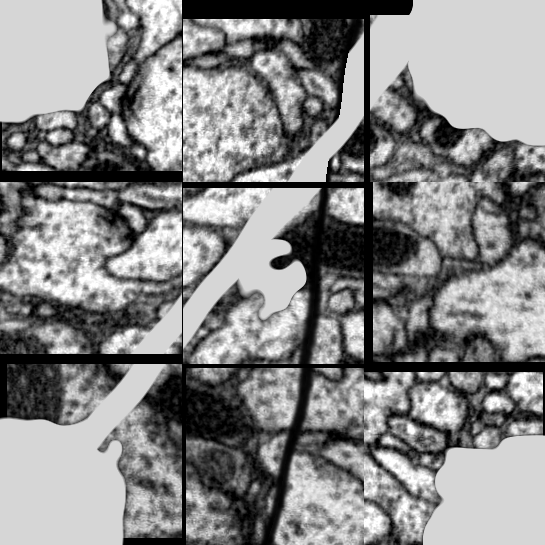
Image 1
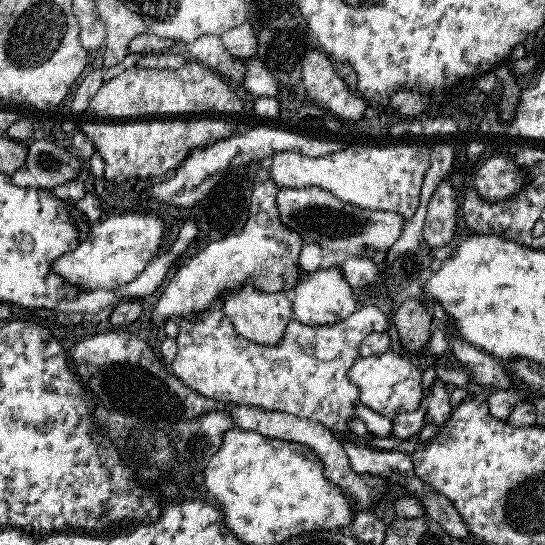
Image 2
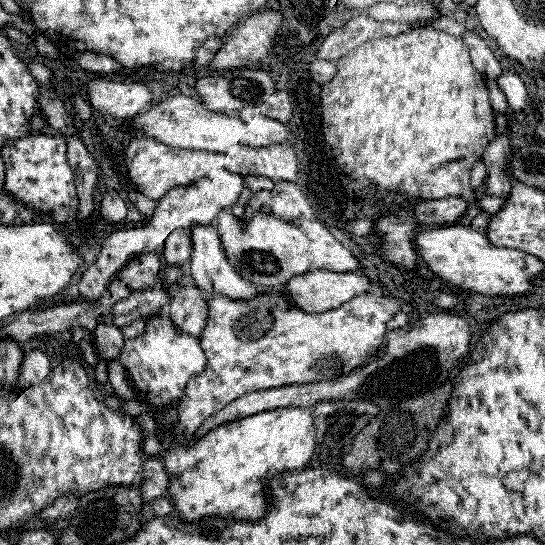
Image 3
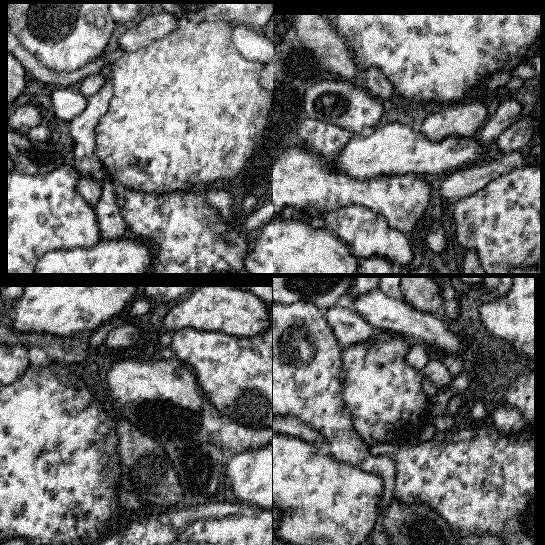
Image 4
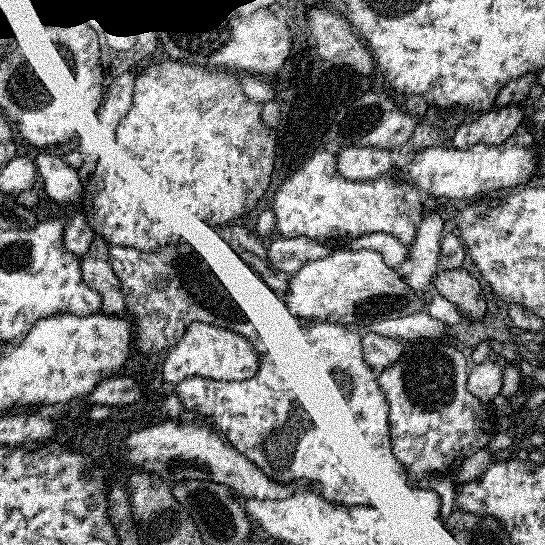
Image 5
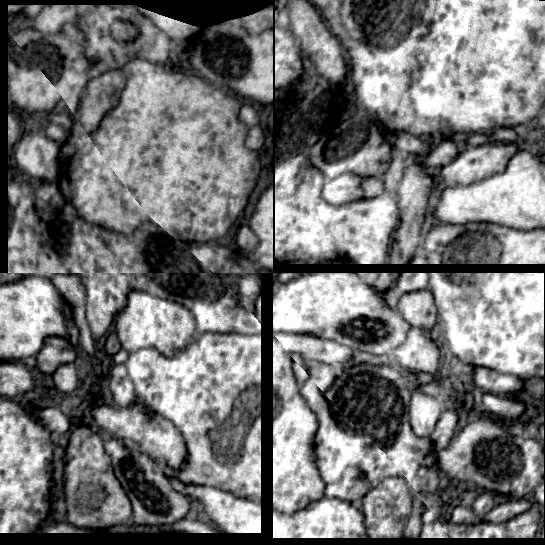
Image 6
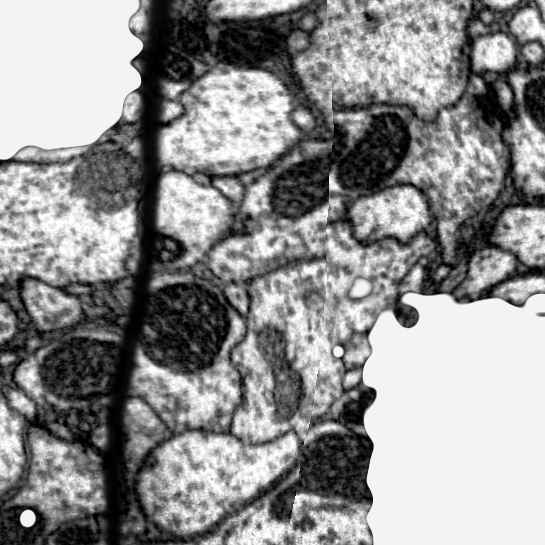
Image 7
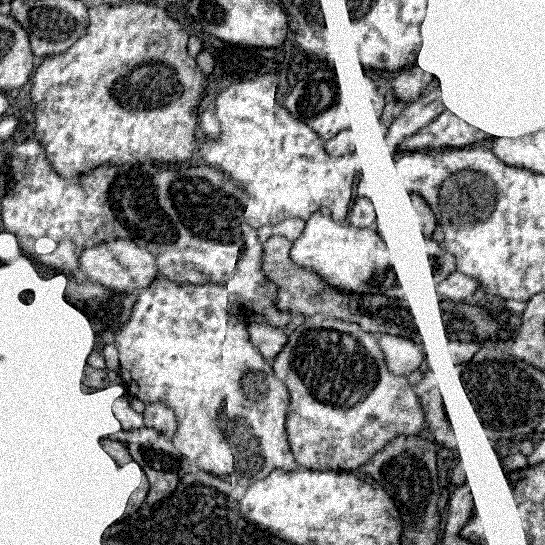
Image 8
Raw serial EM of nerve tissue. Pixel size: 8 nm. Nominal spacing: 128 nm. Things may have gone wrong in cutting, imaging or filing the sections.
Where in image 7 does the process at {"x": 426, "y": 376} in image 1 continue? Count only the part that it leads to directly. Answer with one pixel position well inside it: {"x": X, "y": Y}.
{"x": 237, "y": 296}

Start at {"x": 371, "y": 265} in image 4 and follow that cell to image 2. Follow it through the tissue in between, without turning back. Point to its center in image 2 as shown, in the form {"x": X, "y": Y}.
{"x": 322, "y": 299}

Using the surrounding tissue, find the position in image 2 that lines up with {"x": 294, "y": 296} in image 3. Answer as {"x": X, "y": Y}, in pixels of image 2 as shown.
{"x": 263, "y": 309}

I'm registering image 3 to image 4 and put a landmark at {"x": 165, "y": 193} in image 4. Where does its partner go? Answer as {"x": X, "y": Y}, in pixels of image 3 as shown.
{"x": 424, "y": 195}

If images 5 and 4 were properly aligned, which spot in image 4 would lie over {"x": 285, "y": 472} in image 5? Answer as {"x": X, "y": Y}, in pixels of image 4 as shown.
{"x": 265, "y": 432}

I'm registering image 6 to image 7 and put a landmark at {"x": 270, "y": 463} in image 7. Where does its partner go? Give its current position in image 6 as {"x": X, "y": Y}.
{"x": 248, "y": 526}

